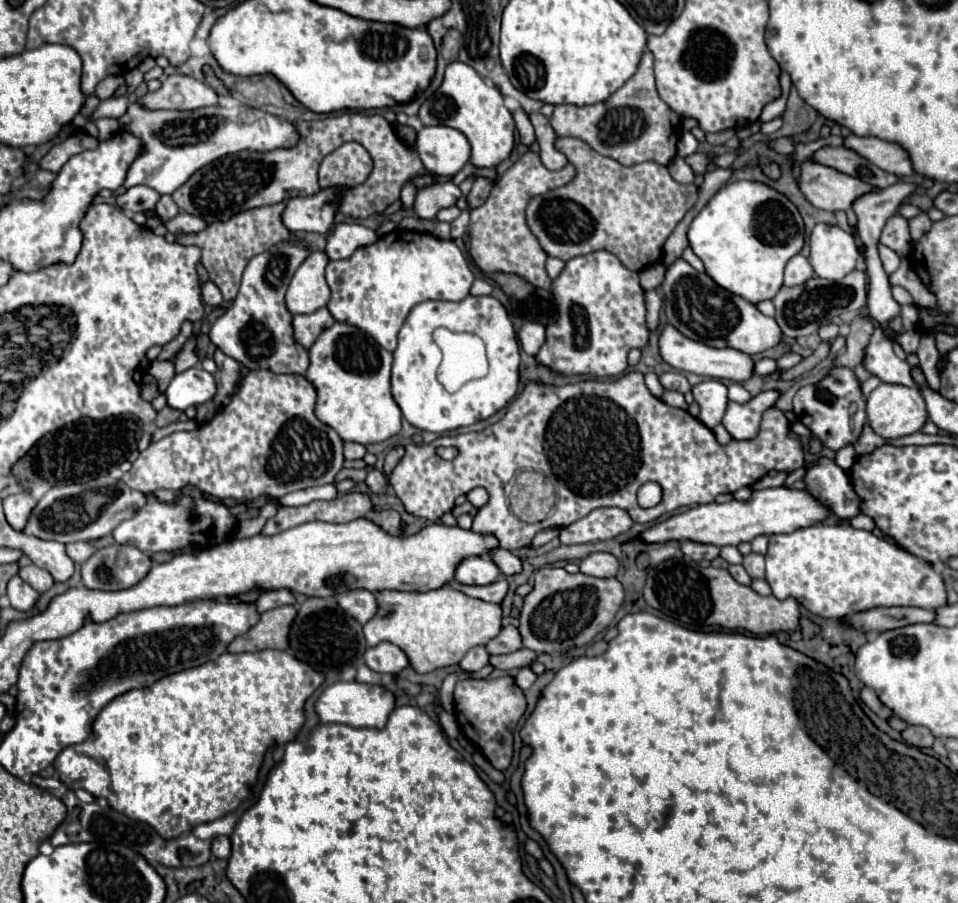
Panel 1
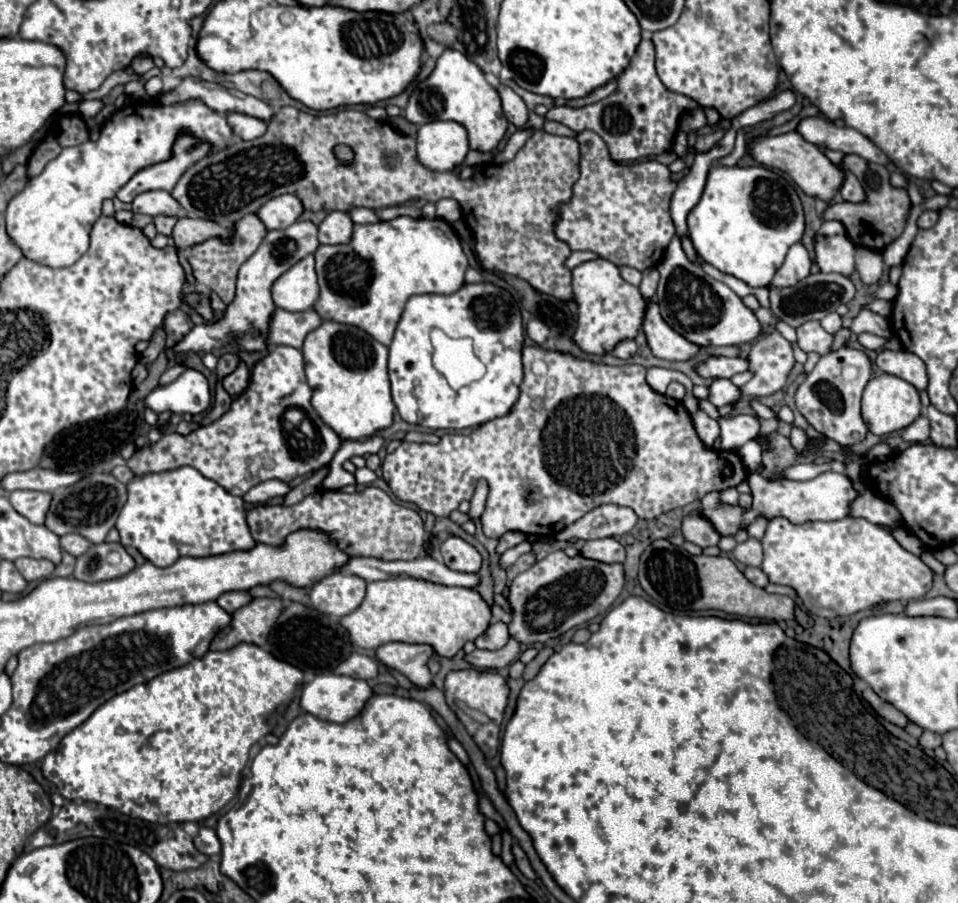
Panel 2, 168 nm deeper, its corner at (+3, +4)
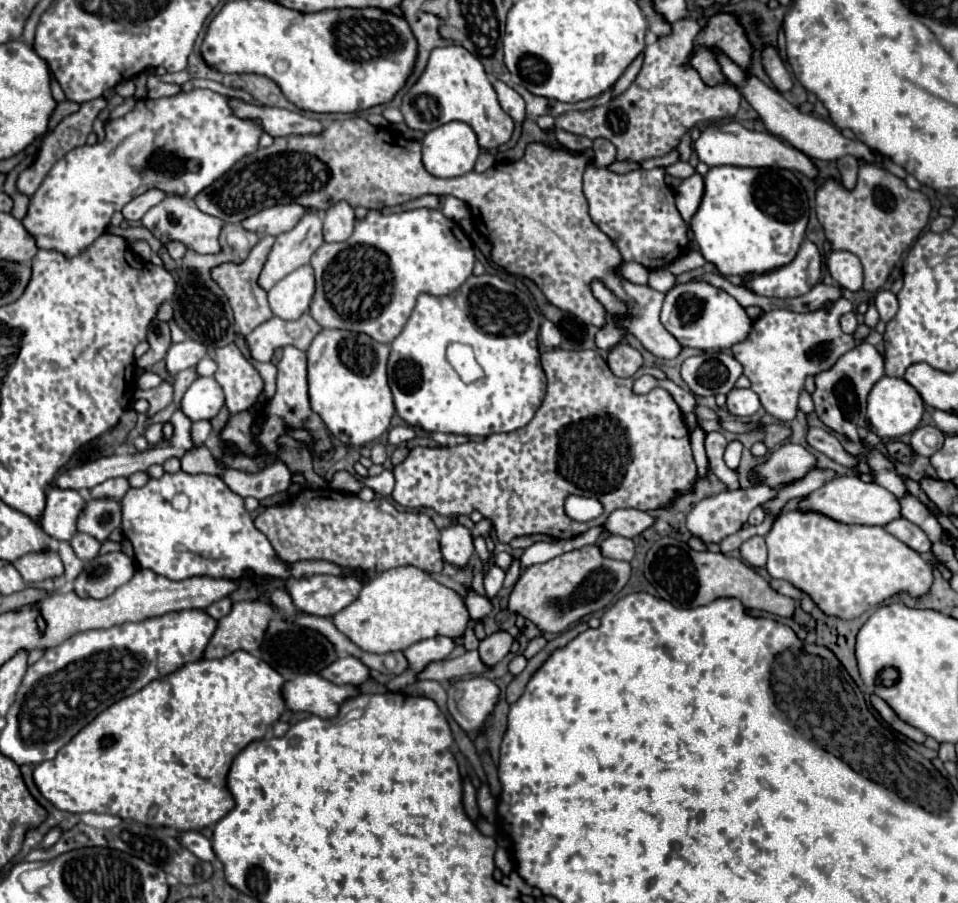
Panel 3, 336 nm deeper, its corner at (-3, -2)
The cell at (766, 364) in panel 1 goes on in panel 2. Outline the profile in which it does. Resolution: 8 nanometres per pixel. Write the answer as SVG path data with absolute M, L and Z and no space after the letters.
M709 356L703 362L695 366L695 372L701 378L733 378L739 372L745 372L747 364L745 358L735 356L735 358L725 358L725 356Z

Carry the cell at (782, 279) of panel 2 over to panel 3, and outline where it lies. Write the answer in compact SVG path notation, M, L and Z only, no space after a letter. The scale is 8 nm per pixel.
M805 240L793 262L769 274L749 276L747 282L749 288L761 296L793 298L805 294L821 280L821 266L823 262L819 248L813 242Z

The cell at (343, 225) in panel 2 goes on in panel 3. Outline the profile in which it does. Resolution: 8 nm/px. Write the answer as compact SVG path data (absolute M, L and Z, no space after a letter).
M339 202L323 214L325 242L345 242L353 234L353 226L355 226L355 216L353 208L347 202Z

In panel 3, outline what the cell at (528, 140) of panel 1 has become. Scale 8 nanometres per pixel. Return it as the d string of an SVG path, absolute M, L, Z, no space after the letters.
M497 80L493 86L495 86L497 94L499 94L499 104L501 104L501 108L503 108L515 122L523 122L523 120L525 120L525 102L523 102L523 98L521 98L513 88L509 88L505 82L501 82L501 80Z

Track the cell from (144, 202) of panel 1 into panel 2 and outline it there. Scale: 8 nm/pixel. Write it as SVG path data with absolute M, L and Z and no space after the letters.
M165 190L143 192L141 196L137 196L133 200L131 208L133 208L133 212L141 212L141 214L147 214L151 218L155 218L155 216L179 218L179 214L181 214L181 204Z

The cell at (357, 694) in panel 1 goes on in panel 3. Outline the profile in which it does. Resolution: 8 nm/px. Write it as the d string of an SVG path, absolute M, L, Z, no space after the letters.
M299 674L283 686L283 698L293 712L319 714L319 718L331 718L347 698L359 694L357 686L337 686L317 674Z

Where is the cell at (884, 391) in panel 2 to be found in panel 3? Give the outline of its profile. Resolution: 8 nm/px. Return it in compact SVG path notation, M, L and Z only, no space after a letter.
M883 376L871 390L869 402L867 402L867 418L869 418L869 428L879 436L879 438L899 438L909 432L913 432L923 416L925 404L919 398L919 392L907 384L903 378L895 376Z

